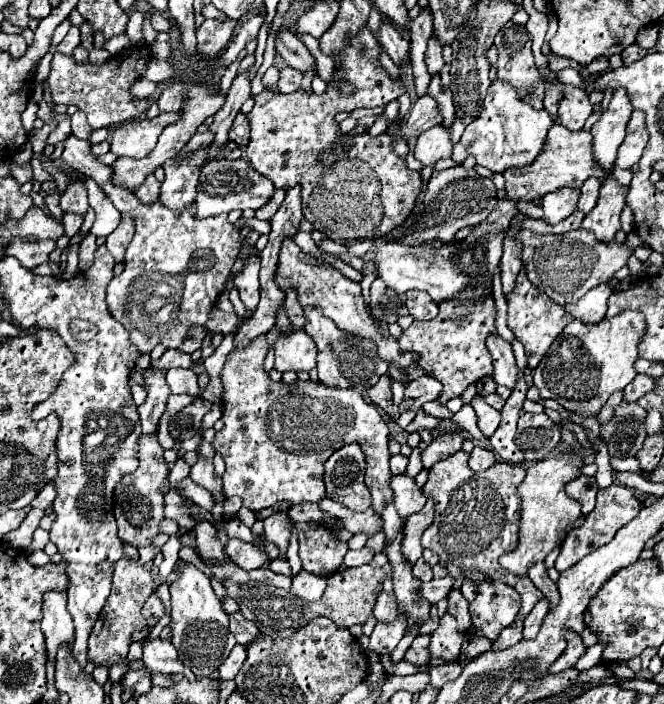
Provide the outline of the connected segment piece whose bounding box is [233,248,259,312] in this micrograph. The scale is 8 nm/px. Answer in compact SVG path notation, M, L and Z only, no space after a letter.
M253 248L245 262L245 270L237 274L233 284L239 288L239 296L245 308L253 312L257 308L257 298L259 298L259 256L253 254Z

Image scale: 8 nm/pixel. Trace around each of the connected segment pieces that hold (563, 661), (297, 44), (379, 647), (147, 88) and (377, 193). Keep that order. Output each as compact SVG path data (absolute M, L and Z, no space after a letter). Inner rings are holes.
M569 634L567 636L569 644L567 644L567 650L553 662L553 666L549 666L549 672L563 672L565 668L573 668L573 664L583 656L583 652L587 650L581 642L581 636L579 634Z
M277 30L275 48L283 56L287 66L293 66L295 70L309 70L315 66L315 60L309 54L309 50L305 48L305 44L287 30Z
M399 614L393 622L377 622L373 634L369 636L369 648L377 654L391 654L399 640L405 636L405 630L405 614Z
M143 77L133 83L133 86L131 86L131 94L136 98L147 98L155 89L156 83Z
M359 30L357 38L333 58L333 80L323 94L307 94L305 90L271 94L271 90L265 90L253 98L255 106L247 114L251 126L247 160L259 174L273 180L274 186L285 192L295 184L301 186L305 220L327 238L345 246L389 234L395 226L405 222L421 194L421 174L405 166L409 146L403 138L389 138L389 134L371 138L369 132L365 132L353 136L353 144L339 142L339 138L345 136L335 120L339 112L387 105L405 92L401 76L393 78L381 66L381 52L383 46L373 38L371 30ZM341 82L353 82L357 90L343 94L339 88Z

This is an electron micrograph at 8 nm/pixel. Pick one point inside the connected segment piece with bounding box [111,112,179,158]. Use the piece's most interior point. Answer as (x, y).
(136, 138)

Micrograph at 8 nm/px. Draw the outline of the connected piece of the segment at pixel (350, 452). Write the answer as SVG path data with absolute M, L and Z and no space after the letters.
M349 444L337 450L325 462L327 494L353 512L365 512L371 506L369 488L363 482L365 456L359 444Z

